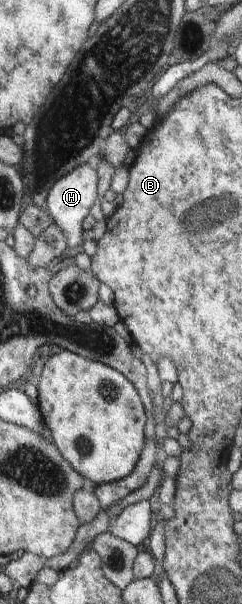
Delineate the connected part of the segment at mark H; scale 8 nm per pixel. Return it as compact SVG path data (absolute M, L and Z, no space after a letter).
M85 163L71 170L69 174L61 176L57 182L53 183L46 198L46 210L52 218L52 222L61 228L61 232L67 238L68 246L79 246L85 240L83 232L83 220L90 214L93 205L100 201L98 196L98 176L95 169Z

